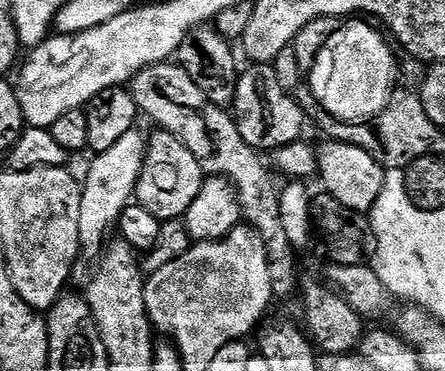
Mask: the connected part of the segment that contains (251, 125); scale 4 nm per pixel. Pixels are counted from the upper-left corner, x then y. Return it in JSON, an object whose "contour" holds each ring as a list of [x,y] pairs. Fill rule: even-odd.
{"contour":[[[252,63],[247,66],[249,69],[239,74],[236,78],[236,94],[232,100],[230,109],[236,118],[236,126],[242,135],[242,139],[246,139],[246,143],[257,151],[275,151],[286,147],[290,143],[301,140],[304,129],[304,113],[300,110],[298,102],[292,98],[293,94],[289,90],[284,89],[278,79],[276,72],[268,63]]]}

